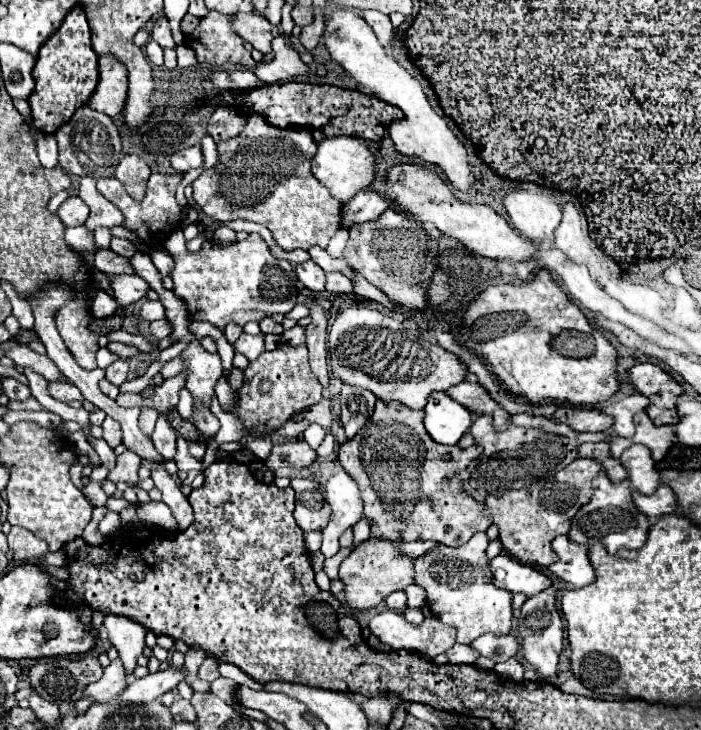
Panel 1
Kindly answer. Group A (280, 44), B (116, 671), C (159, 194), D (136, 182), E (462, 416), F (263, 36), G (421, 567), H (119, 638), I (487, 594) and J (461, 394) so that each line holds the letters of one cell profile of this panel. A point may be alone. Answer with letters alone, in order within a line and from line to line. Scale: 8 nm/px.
A
B
C
D
E
F
G I
H
J

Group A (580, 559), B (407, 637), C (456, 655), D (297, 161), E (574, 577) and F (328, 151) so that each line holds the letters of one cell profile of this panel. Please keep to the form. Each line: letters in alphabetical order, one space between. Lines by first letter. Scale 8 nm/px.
A E
B
C
D
F

